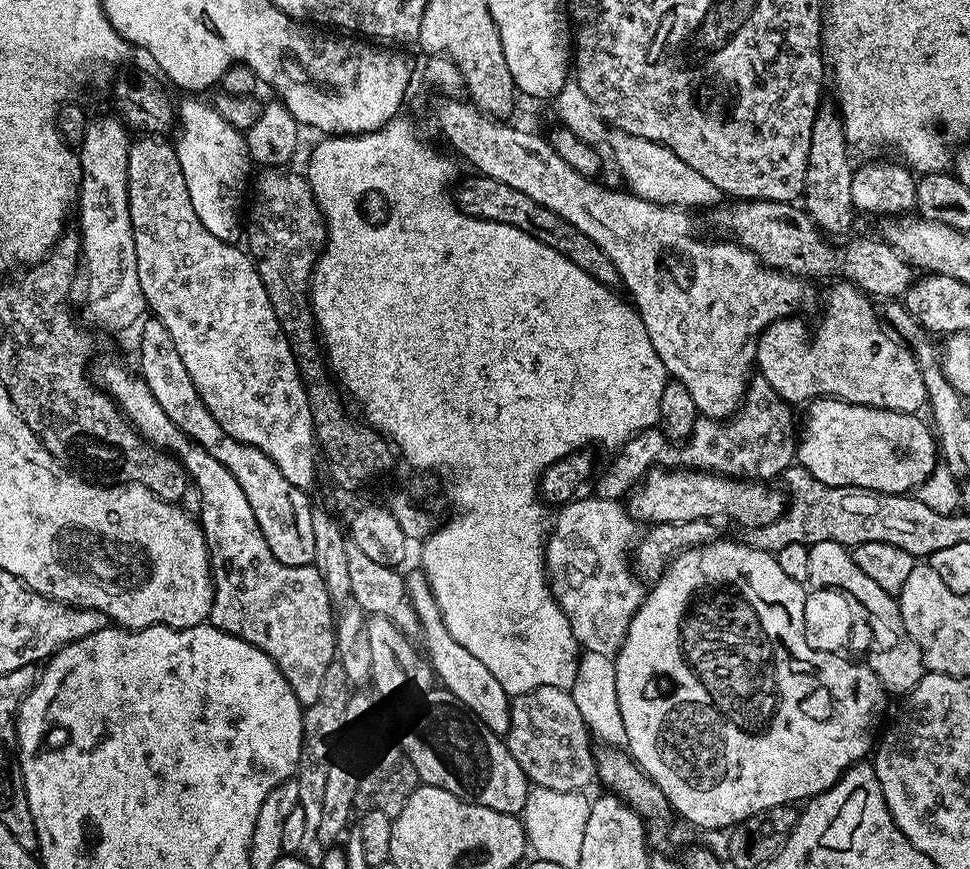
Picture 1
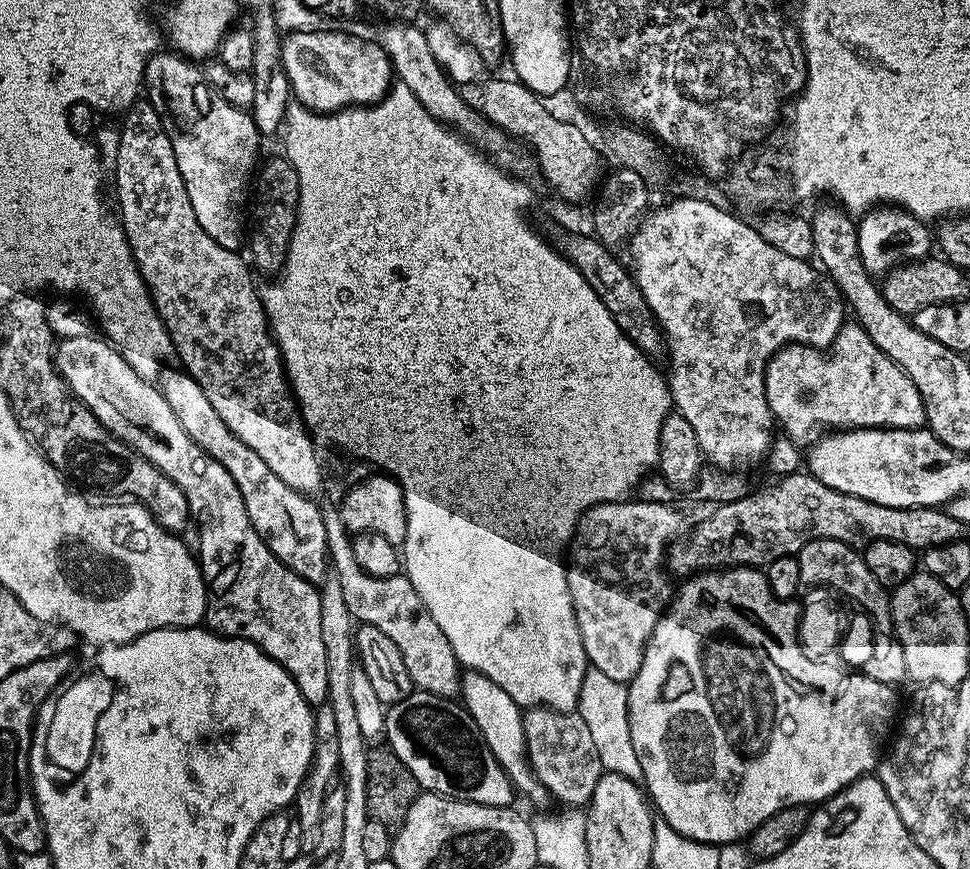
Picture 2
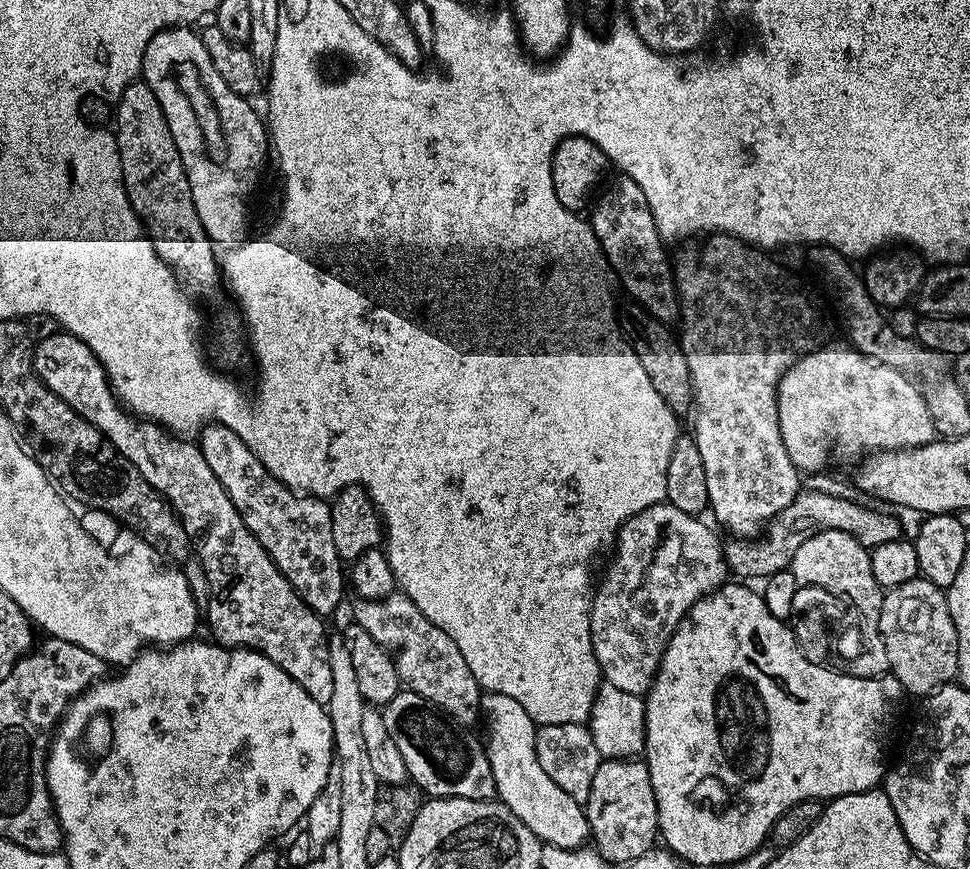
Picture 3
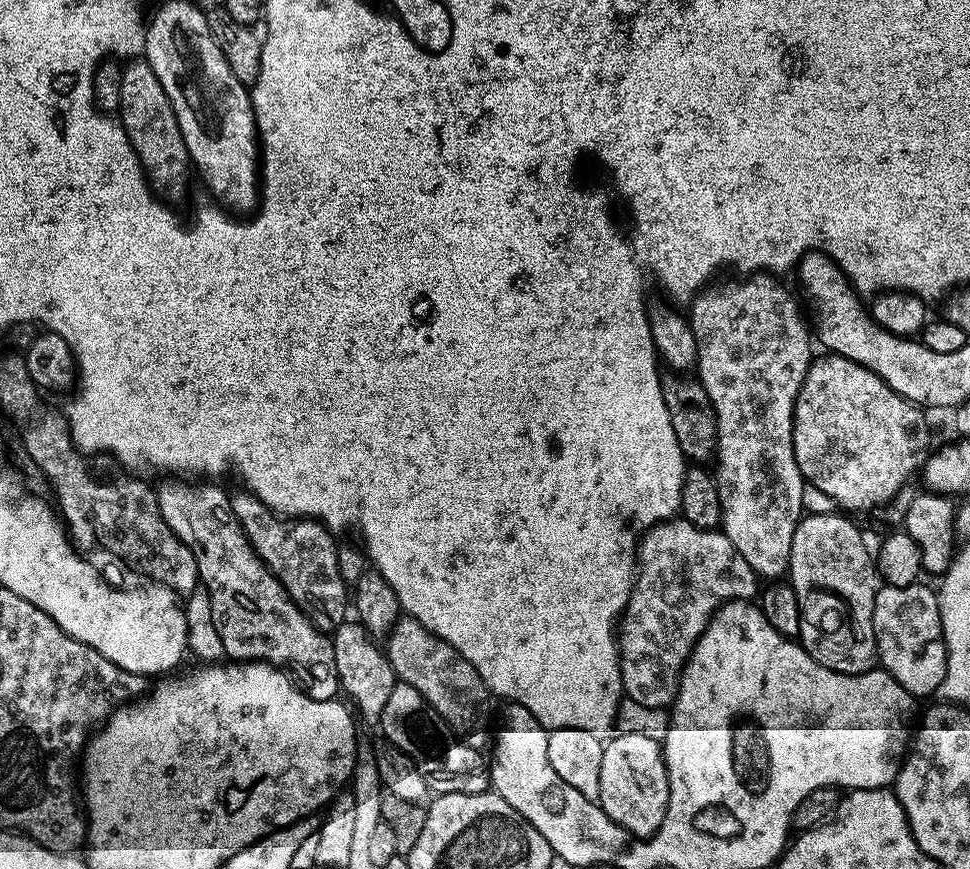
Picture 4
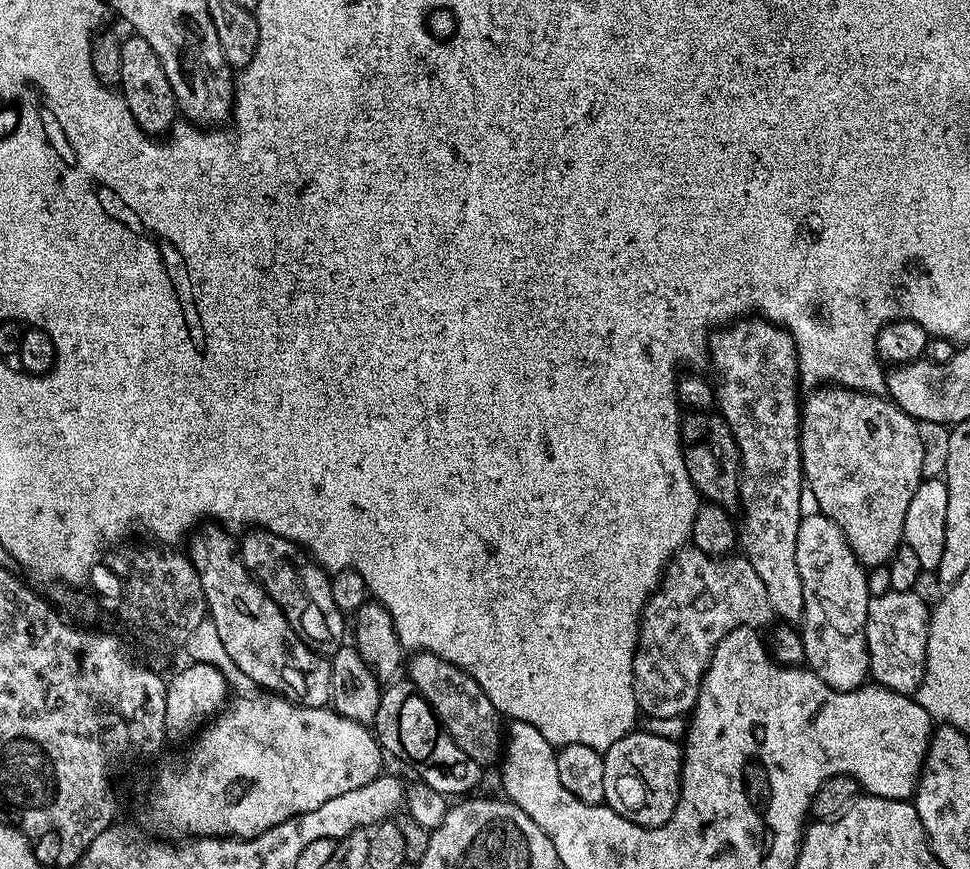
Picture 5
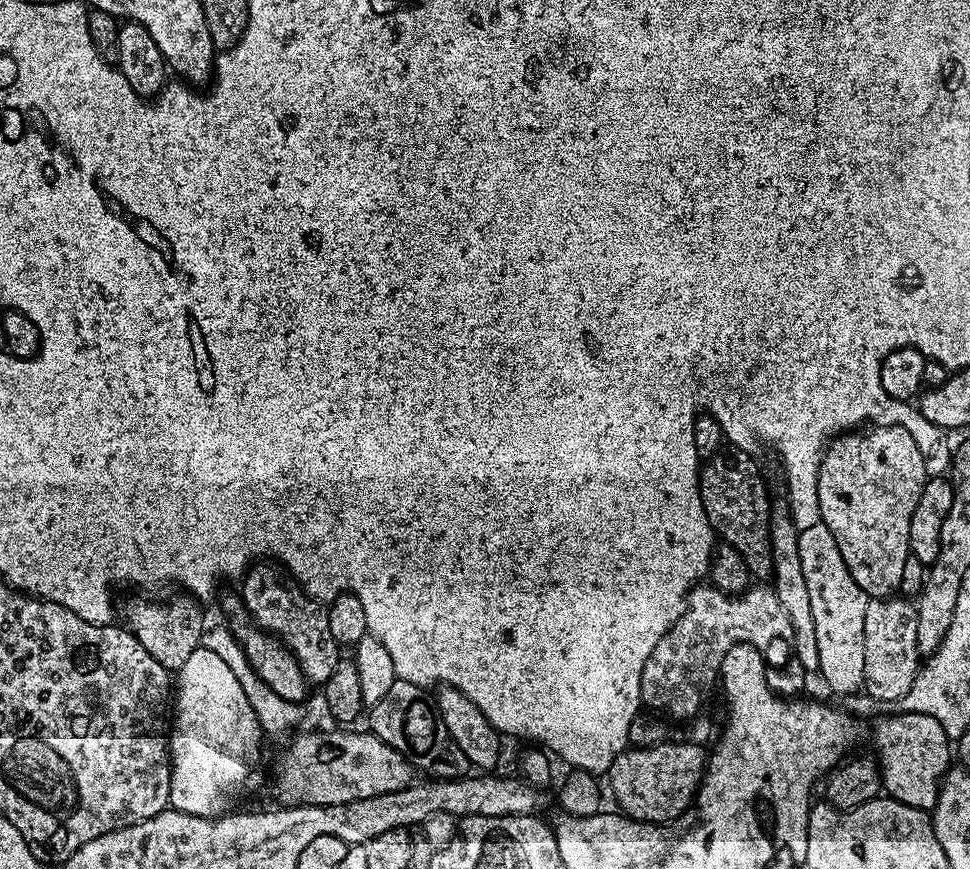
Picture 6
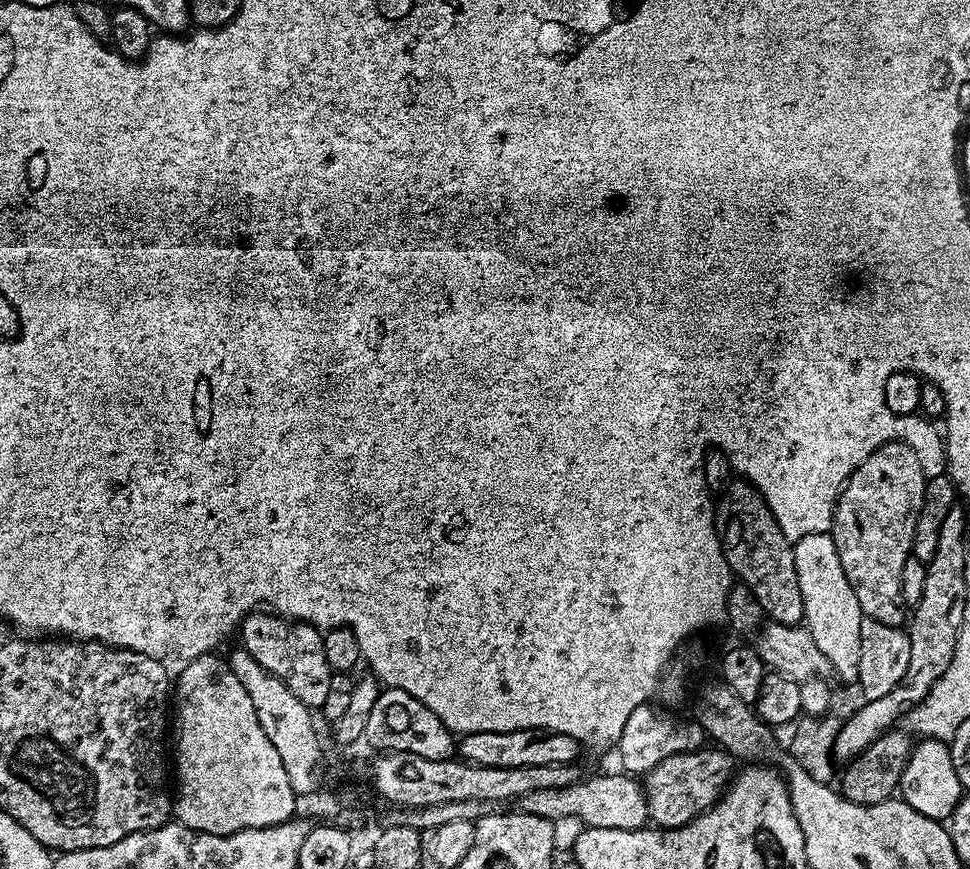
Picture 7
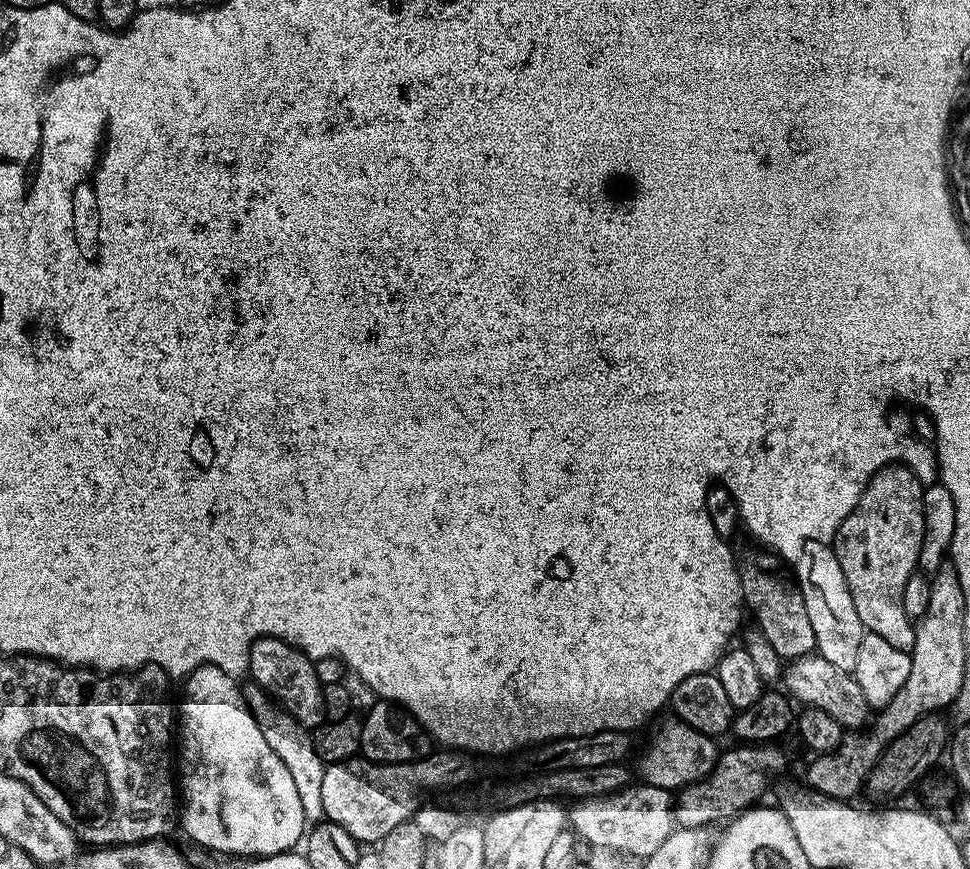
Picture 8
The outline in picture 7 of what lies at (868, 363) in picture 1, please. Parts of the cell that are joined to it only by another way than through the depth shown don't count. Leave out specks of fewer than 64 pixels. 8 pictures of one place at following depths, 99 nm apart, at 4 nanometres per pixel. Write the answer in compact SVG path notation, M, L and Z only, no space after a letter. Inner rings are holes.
M883 444L858 466L836 504L831 534L838 546L838 558L842 558L842 570L846 570L861 613L886 626L898 628L906 620L900 598L902 566L912 555L914 530L925 502L925 483L921 463L910 446Z

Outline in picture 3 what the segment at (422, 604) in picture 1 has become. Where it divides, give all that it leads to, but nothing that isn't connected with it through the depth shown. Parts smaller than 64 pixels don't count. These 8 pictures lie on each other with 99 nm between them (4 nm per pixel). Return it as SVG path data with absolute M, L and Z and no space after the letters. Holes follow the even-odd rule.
M484 692L480 697L480 711L482 720L488 723L488 740L486 739L486 751L490 758L490 770L494 774L496 783L496 796L500 803L504 804L523 824L530 826L530 830L545 845L553 848L579 849L585 839L589 839L588 817L578 811L578 803L555 784L542 766L539 765L535 752L535 740L538 725L532 721L530 714L514 702L514 698L506 698L506 694L497 692Z

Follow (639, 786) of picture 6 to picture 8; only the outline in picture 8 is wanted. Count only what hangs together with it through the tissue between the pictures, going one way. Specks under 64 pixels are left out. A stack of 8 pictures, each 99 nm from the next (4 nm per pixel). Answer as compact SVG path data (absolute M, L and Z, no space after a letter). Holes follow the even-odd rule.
M736 746L740 748L732 748L727 752L727 750L721 751L720 757L716 759L716 763L712 766L712 773L709 776L705 776L703 780L697 780L695 784L689 784L687 788L679 789L678 799L674 804L674 820L679 827L682 828L702 828L705 826L710 826L714 824L714 820L721 820L721 822L727 821L729 818L740 815L741 812L746 808L751 808L757 803L756 800L764 792L764 787L768 784L768 776L772 776L775 772L780 772L784 768L784 752L780 746Z

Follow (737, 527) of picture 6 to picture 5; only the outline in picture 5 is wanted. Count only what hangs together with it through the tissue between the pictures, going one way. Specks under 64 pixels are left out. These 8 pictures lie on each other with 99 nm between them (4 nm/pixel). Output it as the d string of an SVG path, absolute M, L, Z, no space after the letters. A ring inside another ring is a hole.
M712 410L689 411L680 422L680 446L683 475L690 478L697 493L707 503L727 510L735 509L740 499L742 465L736 439L724 417Z

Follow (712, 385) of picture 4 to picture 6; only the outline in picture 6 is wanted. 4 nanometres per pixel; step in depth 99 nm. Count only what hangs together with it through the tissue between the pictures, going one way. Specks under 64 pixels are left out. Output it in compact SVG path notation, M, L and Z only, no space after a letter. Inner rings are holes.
M773 515L770 520L772 532L772 574L770 587L775 592L778 602L782 602L782 610L790 620L792 639L790 647L794 651L794 659L802 662L804 671L804 692L813 700L827 701L833 695L826 678L820 673L818 662L818 642L814 638L814 616L810 614L810 594L806 590L806 580L802 578L802 564L798 558L798 530L793 524L791 515Z

